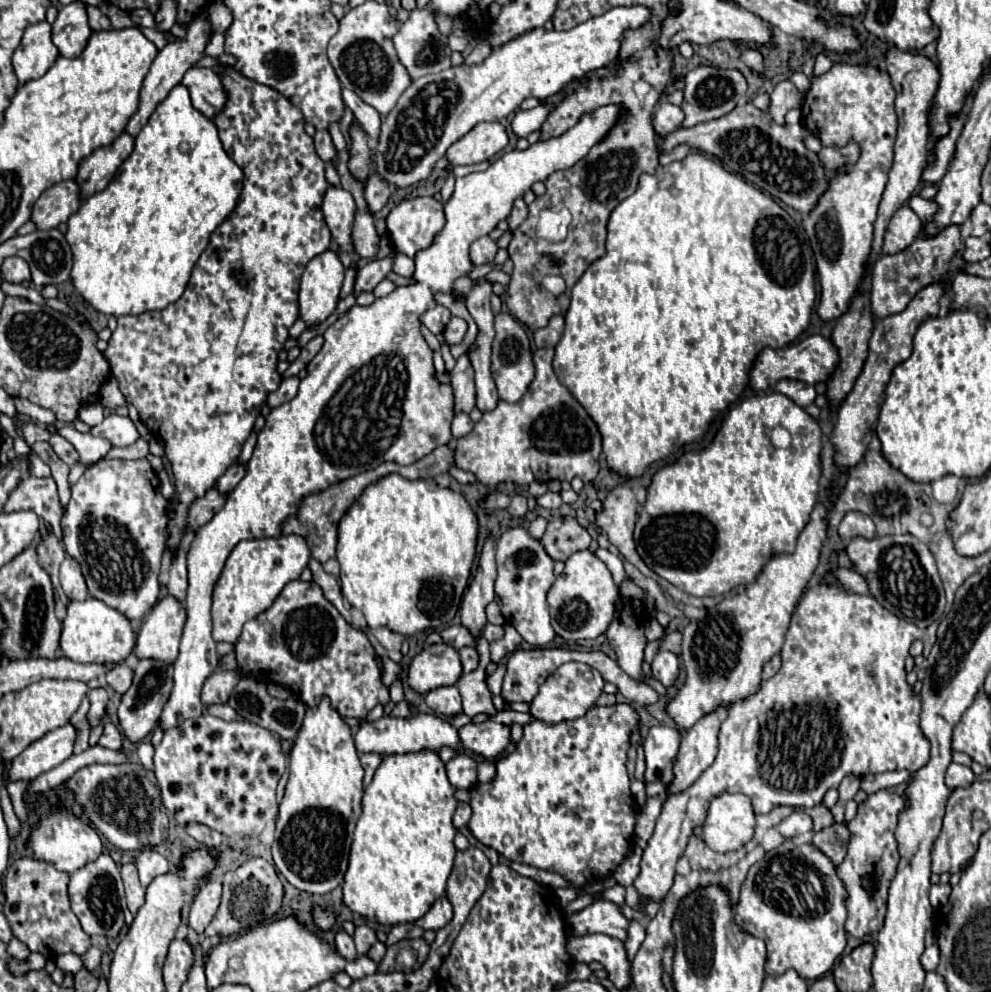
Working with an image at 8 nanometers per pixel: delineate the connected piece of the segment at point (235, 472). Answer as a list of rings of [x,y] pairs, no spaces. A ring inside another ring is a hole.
[[[233,464],[227,468],[227,472],[217,480],[217,490],[221,490],[221,494],[227,494],[229,490],[233,490],[245,476],[245,464]]]

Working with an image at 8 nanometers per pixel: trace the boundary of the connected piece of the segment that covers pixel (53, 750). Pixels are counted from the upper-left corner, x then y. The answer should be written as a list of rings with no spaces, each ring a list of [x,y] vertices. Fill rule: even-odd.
[[[65,724],[45,734],[41,740],[35,740],[13,760],[9,780],[31,780],[59,766],[73,754],[75,738],[77,728],[73,724]]]

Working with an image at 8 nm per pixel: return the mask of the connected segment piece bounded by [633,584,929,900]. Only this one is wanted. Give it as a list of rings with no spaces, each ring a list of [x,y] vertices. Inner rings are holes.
[[[813,586],[799,602],[793,618],[791,618],[791,624],[789,624],[789,630],[785,634],[785,644],[781,648],[781,670],[771,676],[769,680],[763,680],[759,690],[739,702],[735,702],[729,710],[729,716],[727,720],[721,724],[721,730],[719,730],[719,752],[715,756],[715,762],[697,778],[697,782],[693,782],[693,786],[689,786],[687,790],[683,792],[677,792],[677,794],[669,794],[665,804],[663,804],[663,810],[657,818],[657,824],[655,824],[655,832],[643,852],[643,858],[641,858],[641,874],[637,876],[637,880],[633,882],[633,886],[637,888],[637,892],[649,900],[663,900],[663,896],[669,892],[671,884],[673,884],[673,876],[675,876],[675,864],[679,860],[679,856],[685,852],[685,846],[693,834],[693,828],[695,826],[703,826],[705,822],[705,816],[707,816],[707,806],[709,802],[723,794],[723,792],[729,792],[729,794],[735,794],[735,792],[741,792],[745,796],[751,798],[751,804],[753,804],[753,810],[755,814],[767,814],[771,812],[771,808],[779,806],[779,804],[785,804],[785,806],[791,806],[791,808],[813,808],[817,802],[823,800],[825,792],[829,788],[837,788],[839,782],[847,776],[847,774],[855,774],[855,776],[863,776],[863,774],[875,774],[875,772],[891,772],[891,770],[909,770],[909,772],[915,772],[919,770],[921,766],[925,766],[925,762],[929,762],[929,740],[921,734],[921,728],[919,728],[919,710],[921,710],[921,702],[917,698],[917,694],[911,690],[911,686],[907,684],[905,680],[905,658],[909,656],[909,646],[913,640],[917,638],[923,638],[923,632],[909,624],[909,622],[901,622],[901,618],[897,618],[895,614],[889,614],[889,610],[885,610],[877,600],[869,598],[869,596],[859,596],[859,594],[847,594],[845,590],[837,588],[837,586]]]

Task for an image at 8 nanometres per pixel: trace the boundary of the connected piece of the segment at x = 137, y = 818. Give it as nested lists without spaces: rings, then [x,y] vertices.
[[[91,764],[77,770],[63,786],[73,792],[83,814],[113,846],[121,850],[143,850],[167,838],[169,820],[157,790],[155,774],[141,764]]]

